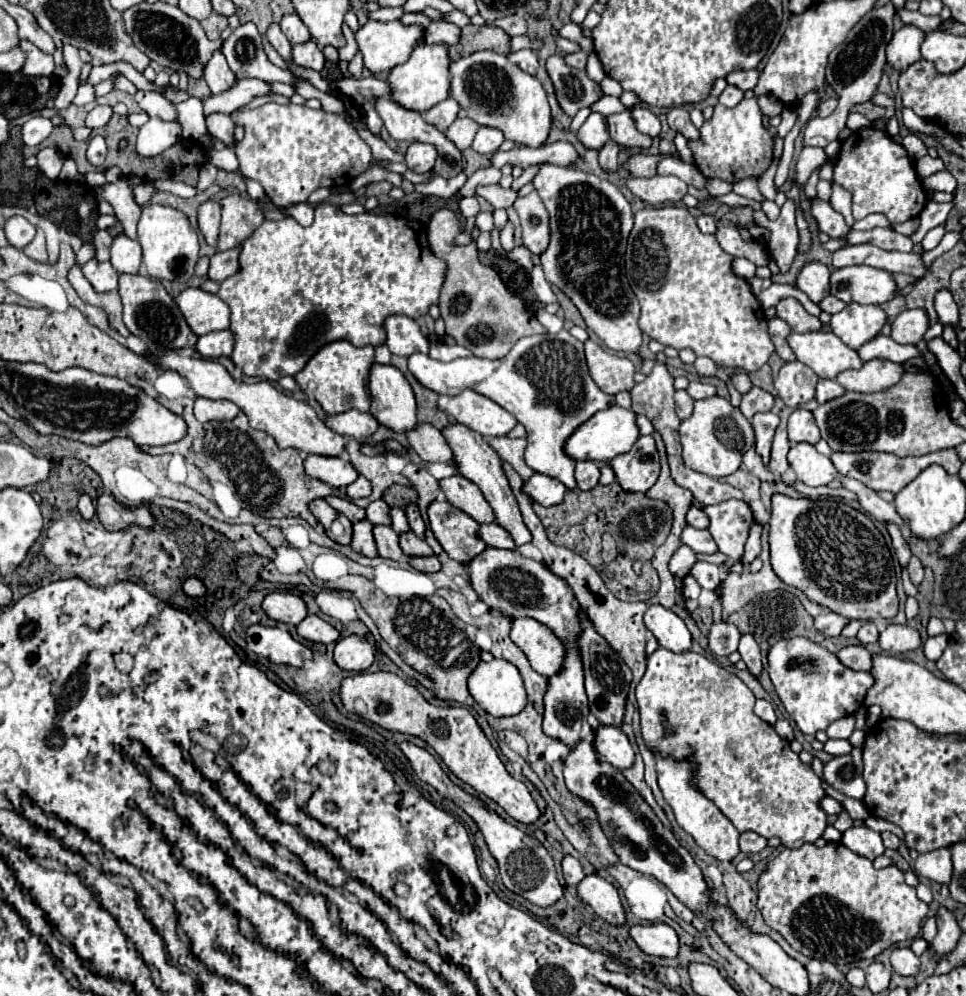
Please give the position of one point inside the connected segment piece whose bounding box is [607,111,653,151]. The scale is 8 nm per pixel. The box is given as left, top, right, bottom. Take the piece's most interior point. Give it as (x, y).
(621, 126)

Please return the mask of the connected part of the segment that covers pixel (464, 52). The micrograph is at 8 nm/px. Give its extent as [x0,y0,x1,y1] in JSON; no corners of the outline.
[449,25,509,61]

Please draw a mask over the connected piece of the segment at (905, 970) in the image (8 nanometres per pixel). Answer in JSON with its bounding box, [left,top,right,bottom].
[891,947,919,975]

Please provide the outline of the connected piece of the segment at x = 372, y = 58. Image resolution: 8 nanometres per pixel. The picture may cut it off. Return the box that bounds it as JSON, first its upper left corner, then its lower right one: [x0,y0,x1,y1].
[357,21,423,73]

